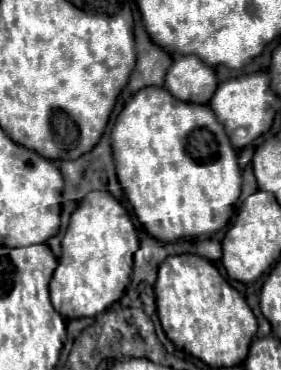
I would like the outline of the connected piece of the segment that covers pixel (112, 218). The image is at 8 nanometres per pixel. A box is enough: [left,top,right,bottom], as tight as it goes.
[50,193,138,319]

